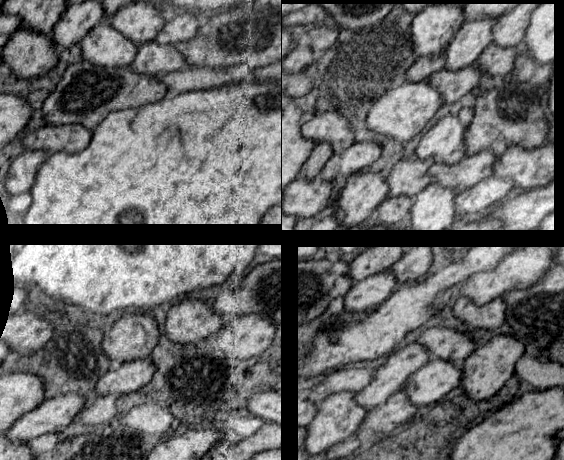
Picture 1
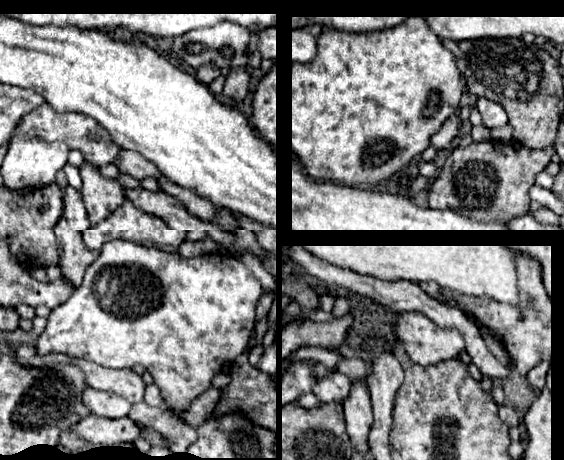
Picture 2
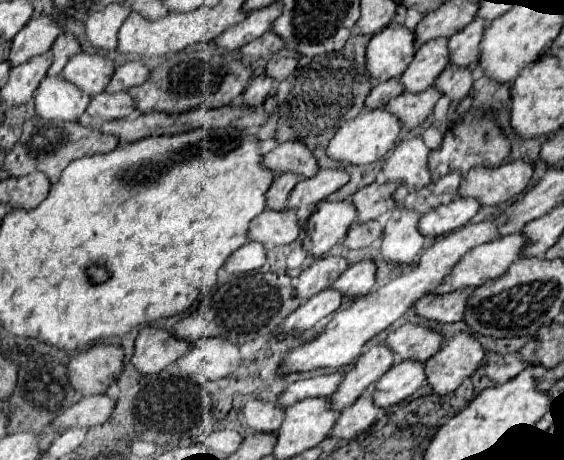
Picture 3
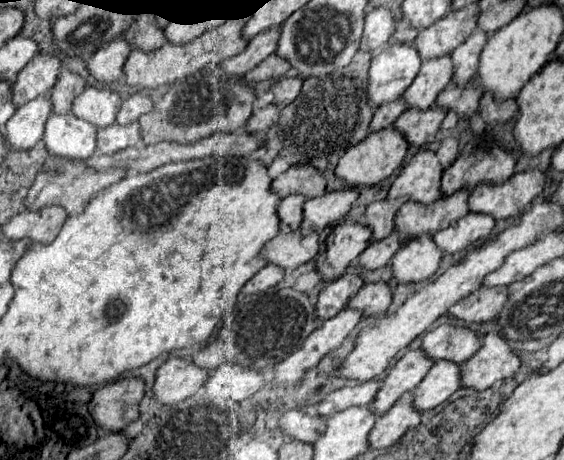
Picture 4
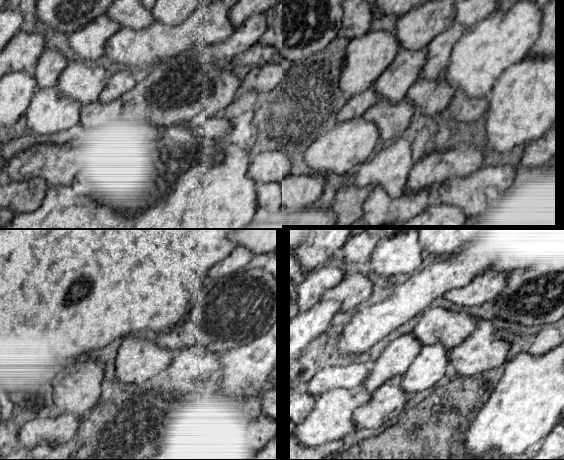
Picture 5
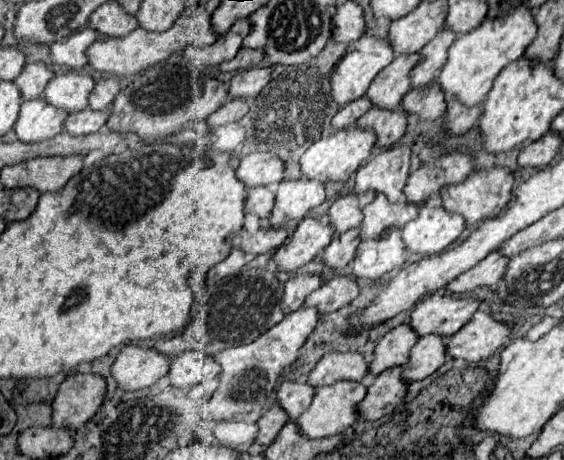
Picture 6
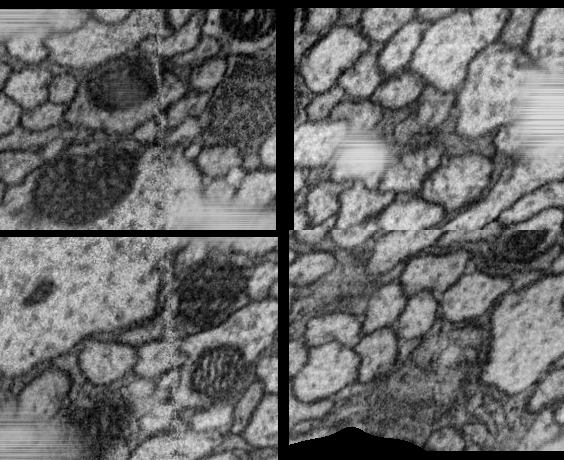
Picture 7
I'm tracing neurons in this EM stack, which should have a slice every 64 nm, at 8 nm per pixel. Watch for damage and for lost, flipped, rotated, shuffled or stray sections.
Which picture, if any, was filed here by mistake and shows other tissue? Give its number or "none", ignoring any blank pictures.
2

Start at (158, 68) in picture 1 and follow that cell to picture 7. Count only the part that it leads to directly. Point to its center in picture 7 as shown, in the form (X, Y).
(49, 114)

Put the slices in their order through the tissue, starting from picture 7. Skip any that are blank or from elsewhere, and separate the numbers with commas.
7, 6, 5, 4, 3, 1

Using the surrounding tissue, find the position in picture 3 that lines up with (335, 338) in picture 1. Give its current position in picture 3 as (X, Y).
(289, 349)

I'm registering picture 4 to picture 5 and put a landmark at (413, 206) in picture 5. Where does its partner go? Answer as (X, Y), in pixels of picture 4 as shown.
(441, 221)

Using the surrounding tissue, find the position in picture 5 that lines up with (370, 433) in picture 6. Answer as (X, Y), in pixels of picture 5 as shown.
(378, 438)

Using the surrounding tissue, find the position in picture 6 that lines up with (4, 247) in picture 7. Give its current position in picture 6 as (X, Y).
(36, 260)

